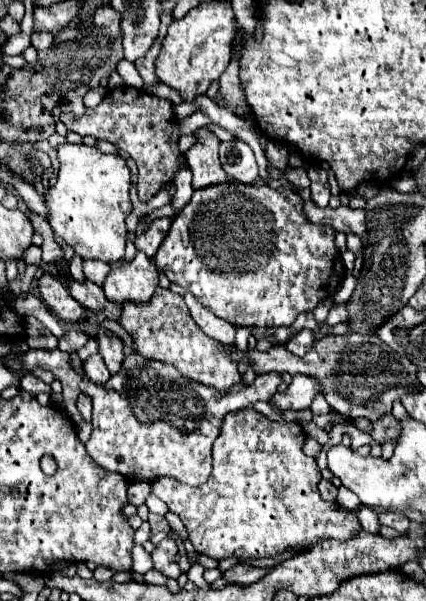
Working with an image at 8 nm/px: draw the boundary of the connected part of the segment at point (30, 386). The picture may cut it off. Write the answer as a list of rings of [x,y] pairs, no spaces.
[[[29,372],[21,376],[21,390],[29,392],[29,394],[33,394],[33,396],[37,396],[39,392],[47,392],[47,394],[51,394],[51,386],[45,384],[43,380],[39,380],[37,376],[29,374]]]

